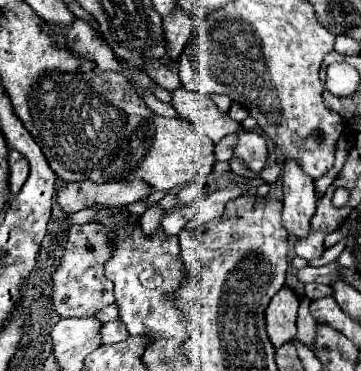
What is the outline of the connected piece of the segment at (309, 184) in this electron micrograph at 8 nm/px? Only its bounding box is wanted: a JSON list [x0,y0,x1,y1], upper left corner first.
[282,160,316,240]

